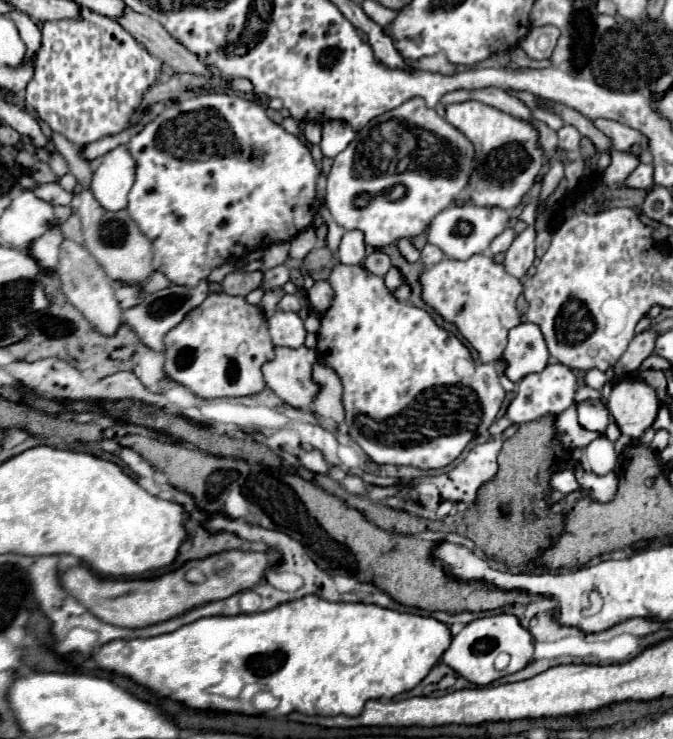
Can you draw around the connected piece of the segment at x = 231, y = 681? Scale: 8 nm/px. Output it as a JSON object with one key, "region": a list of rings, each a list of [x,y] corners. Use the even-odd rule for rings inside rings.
{"region":[[[306,595],[298,601],[282,603],[266,613],[204,617],[158,637],[110,641],[94,651],[92,657],[98,667],[122,673],[146,689],[192,709],[256,715],[258,711],[252,705],[252,697],[256,691],[266,689],[280,699],[280,705],[272,711],[272,715],[300,711],[304,715],[356,717],[370,699],[390,699],[398,693],[414,689],[432,671],[432,667],[442,661],[442,653],[446,653],[450,641],[450,625],[434,617],[422,617],[368,603],[334,603],[318,595]]]}

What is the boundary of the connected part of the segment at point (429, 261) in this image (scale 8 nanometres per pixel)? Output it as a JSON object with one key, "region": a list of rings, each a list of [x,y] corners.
{"region":[[[426,245],[426,247],[422,249],[422,257],[420,257],[420,261],[422,261],[426,267],[432,267],[432,265],[440,263],[442,259],[444,259],[444,253],[442,253],[438,247],[434,247],[434,245]]]}

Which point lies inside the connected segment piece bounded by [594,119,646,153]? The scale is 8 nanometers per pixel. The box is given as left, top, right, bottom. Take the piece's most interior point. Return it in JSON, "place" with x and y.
{"place":[623,138]}

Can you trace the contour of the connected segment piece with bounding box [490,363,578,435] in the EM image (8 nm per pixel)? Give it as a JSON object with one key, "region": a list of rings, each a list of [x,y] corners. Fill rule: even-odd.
{"region":[[[560,363],[548,365],[544,371],[524,377],[524,379],[518,383],[516,397],[514,397],[514,401],[510,403],[506,417],[496,419],[496,421],[490,425],[490,433],[492,433],[492,435],[498,435],[498,433],[502,433],[510,423],[528,423],[528,421],[540,419],[540,417],[544,417],[544,415],[548,415],[548,413],[550,413],[550,415],[562,413],[564,409],[568,409],[568,407],[574,403],[574,391],[576,391],[576,387],[578,387],[578,383],[576,383],[576,377],[574,377],[572,369],[566,367],[566,365],[560,365]]]}

